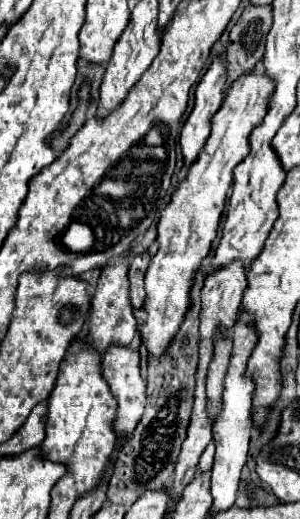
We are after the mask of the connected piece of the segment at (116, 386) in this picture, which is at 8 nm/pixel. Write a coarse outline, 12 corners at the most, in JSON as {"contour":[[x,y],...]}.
{"contour":[[110,345],[104,377],[118,399],[114,433],[128,437],[146,407],[140,353]]}

